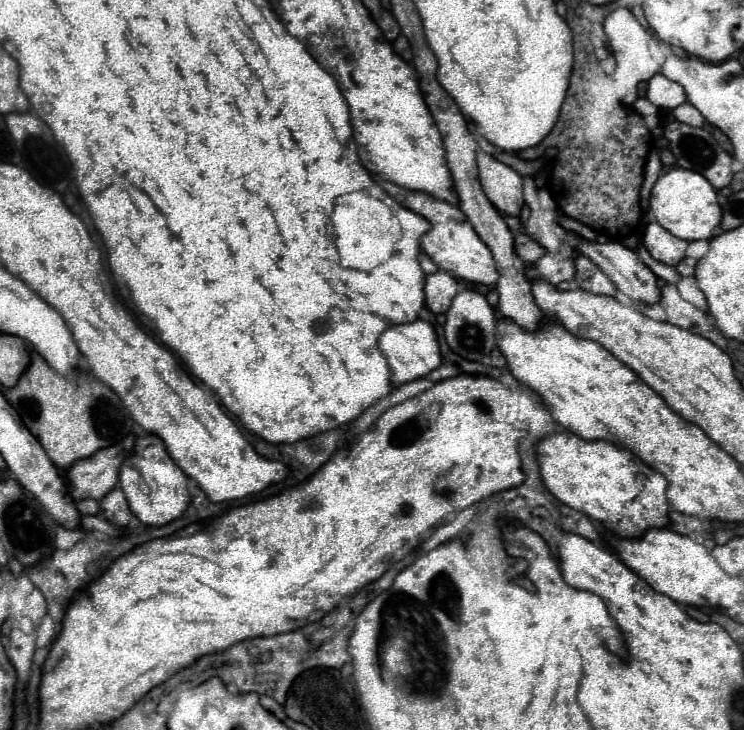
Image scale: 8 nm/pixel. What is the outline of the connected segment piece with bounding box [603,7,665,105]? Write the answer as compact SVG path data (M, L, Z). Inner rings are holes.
M613 9L605 23L605 33L609 37L609 45L611 45L611 51L617 59L617 69L613 73L613 85L615 85L615 91L617 91L617 97L625 103L625 105L633 105L635 99L637 99L637 89L639 89L639 83L647 83L653 75L659 73L663 61L665 61L665 53L661 49L661 45L653 39L653 35L649 31L645 31L637 19L627 11L627 9Z

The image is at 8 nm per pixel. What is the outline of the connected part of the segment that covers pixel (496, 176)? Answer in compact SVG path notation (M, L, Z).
M479 151L479 181L483 185L489 201L505 215L519 217L525 201L523 201L523 177L491 155Z

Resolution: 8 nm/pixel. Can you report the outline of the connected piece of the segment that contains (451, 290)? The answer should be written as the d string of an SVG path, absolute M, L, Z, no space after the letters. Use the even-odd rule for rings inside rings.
M437 271L427 277L425 301L433 313L445 313L457 293L459 293L459 281L453 273Z

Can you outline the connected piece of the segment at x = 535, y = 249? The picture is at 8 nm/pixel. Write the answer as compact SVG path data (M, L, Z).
M517 233L515 235L515 249L517 249L517 255L527 263L527 265L531 265L531 263L535 263L537 259L541 259L547 251L545 251L545 247L541 245L541 243L537 243L531 235L527 235L527 233Z

